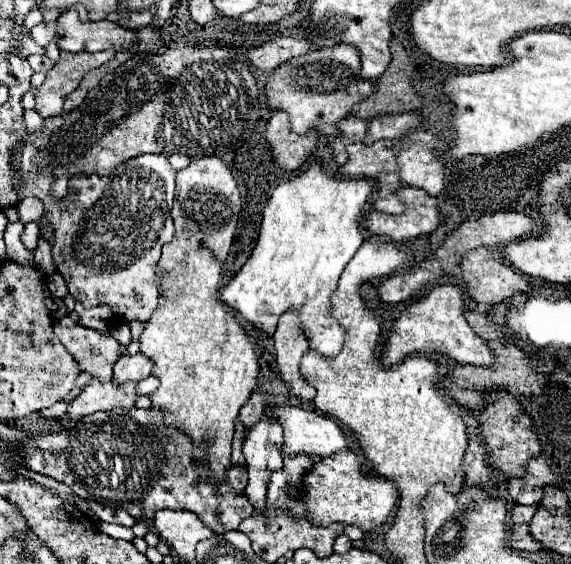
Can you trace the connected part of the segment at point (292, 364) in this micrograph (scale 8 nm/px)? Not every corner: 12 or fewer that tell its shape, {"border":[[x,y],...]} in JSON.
{"border":[[297,310],[279,316],[277,366],[291,394],[313,400],[315,388],[303,380],[299,360],[309,350]]}

